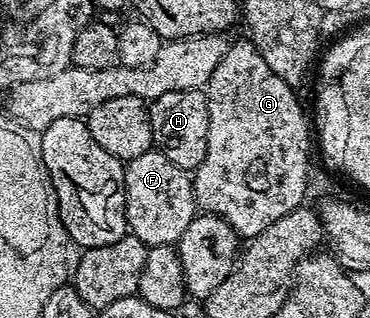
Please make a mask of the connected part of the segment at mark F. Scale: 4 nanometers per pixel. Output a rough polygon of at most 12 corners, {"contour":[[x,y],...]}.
{"contour":[[156,150],[125,169],[125,223],[176,245],[195,215],[193,181]]}

